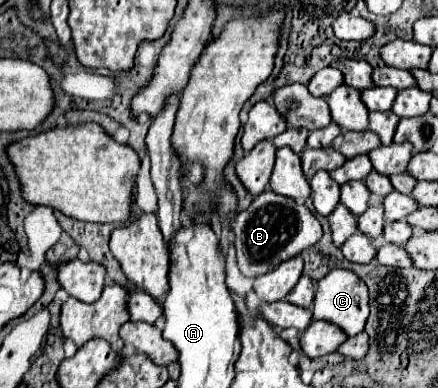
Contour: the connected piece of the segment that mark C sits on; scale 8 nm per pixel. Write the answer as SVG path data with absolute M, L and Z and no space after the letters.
M332 270L322 280L318 280L316 296L312 302L312 320L326 320L342 328L348 336L356 336L364 330L368 318L368 288L350 270Z

